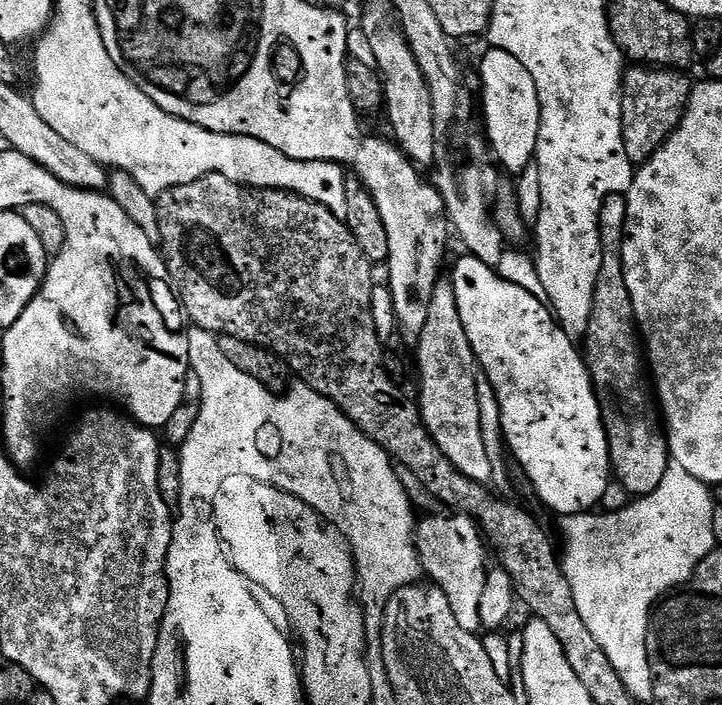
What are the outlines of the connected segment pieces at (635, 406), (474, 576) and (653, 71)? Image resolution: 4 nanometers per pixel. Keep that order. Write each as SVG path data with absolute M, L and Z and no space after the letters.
M625 193L608 195L599 212L599 236L603 246L602 270L598 270L589 329L586 330L582 341L582 355L585 364L588 365L588 372L592 375L592 385L600 403L600 410L604 413L604 429L608 431L611 471L615 479L616 476L620 479L620 484L629 492L629 497L639 498L658 490L660 485L665 483L664 475L670 463L670 453L665 429L661 427L658 420L658 425L656 425L656 420L652 417L651 408L654 408L654 396L650 391L649 377L646 375L646 360L642 355L642 340L638 335L634 306L630 302L630 290L626 290L626 274L621 258L621 248L624 245L627 200Z
M448 514L452 516L428 516L416 525L416 552L420 555L423 575L446 594L454 619L462 630L479 633L482 592L488 585L490 564L484 561L486 544L482 533L471 516Z
M632 66L625 71L624 84L620 88L622 102L622 138L626 146L626 158L630 158L633 166L645 164L662 145L672 136L674 129L679 128L680 119L684 117L684 109L692 96L693 81L684 77L685 73L670 68L655 66Z

